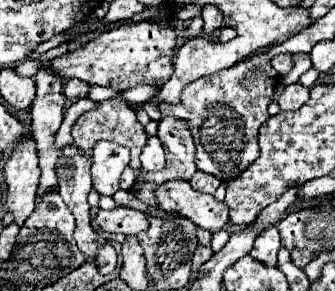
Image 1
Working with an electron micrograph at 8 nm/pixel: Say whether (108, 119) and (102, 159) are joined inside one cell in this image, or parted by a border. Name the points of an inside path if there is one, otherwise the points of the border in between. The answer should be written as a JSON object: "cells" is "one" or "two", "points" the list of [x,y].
{"cells":"two","points":[[92,155],[93,149],[99,141],[113,141],[116,142],[118,145],[121,145],[122,147],[126,147],[126,149],[130,151],[129,165]]}

